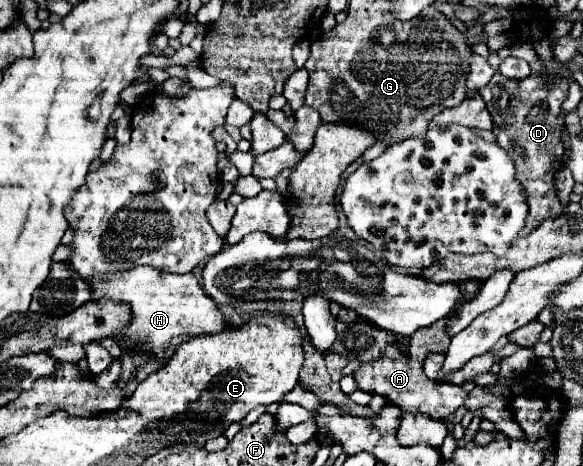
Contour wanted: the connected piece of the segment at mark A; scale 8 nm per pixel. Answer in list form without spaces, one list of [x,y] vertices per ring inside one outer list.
[[[444,318],[442,322],[434,322],[434,326],[428,326],[426,330],[416,330],[410,336],[410,344],[406,352],[402,352],[398,344],[390,344],[386,346],[386,350],[382,350],[382,356],[378,360],[360,364],[360,368],[354,372],[356,386],[364,392],[380,394],[382,398],[386,398],[386,402],[394,402],[394,406],[398,406],[402,412],[424,414],[434,420],[446,420],[448,416],[452,416],[460,406],[464,406],[464,402],[468,400],[468,392],[450,382],[428,380],[422,366],[426,354],[448,350],[452,336],[446,330],[446,322],[448,318]]]

